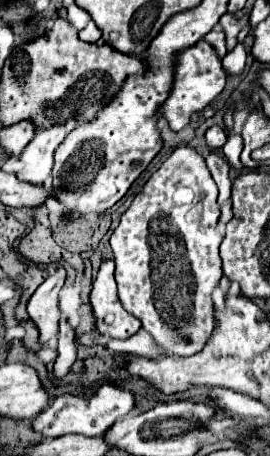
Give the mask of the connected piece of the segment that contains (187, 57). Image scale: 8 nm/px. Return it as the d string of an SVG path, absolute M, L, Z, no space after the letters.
M201 39L195 47L187 47L179 51L175 59L175 79L171 87L171 95L165 103L159 105L159 115L167 119L169 127L173 131L181 131L189 125L189 117L195 111L205 109L225 87L225 73L221 69L221 59L215 55L215 51Z

